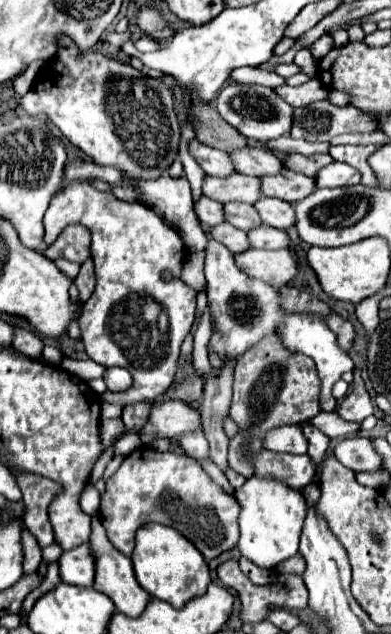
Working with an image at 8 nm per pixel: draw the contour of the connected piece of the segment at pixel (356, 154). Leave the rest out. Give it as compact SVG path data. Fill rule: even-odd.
M333 146L329 154L333 160L343 160L343 162L351 164L353 168L357 168L363 176L363 180L361 180L363 184L375 186L373 170L367 164L367 150L369 150L369 146Z

